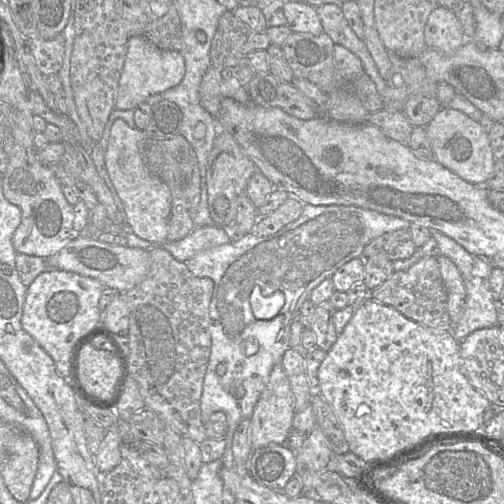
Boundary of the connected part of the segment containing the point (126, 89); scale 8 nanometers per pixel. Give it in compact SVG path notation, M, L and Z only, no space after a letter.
M133 36L127 43L126 58L115 94L115 109L134 110L149 96L162 94L177 86L184 75L185 60L180 52L160 49L143 37Z

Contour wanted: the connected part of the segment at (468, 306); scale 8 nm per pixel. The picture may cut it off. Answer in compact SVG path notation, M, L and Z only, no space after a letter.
M431 231L431 233L441 253L449 258L458 268L466 288L465 306L461 318L456 325L450 326L450 331L460 344L475 330L497 325L498 309L490 287L490 275L494 267L490 261L469 253L456 241L441 232Z

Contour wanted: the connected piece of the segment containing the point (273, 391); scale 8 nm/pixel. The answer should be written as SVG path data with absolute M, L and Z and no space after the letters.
M277 364L270 374L269 381L261 393L250 419L250 445L252 449L271 444L286 445L289 435L294 430L295 414L295 399L289 378L282 365Z

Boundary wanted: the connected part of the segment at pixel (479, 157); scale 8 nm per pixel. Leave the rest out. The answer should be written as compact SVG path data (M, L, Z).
M443 107L425 128L434 160L463 180L484 185L493 172L495 159L488 134L478 122L456 109Z

